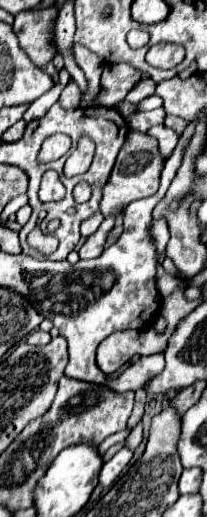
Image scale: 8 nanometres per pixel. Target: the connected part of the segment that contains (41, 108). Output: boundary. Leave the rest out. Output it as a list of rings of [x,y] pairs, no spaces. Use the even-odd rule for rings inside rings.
[[[65,68],[60,70],[59,83],[55,83],[54,87],[50,91],[34,101],[24,113],[23,119],[29,123],[30,121],[42,118],[48,109],[58,101],[62,90],[68,84],[69,80],[70,75],[68,71]]]

